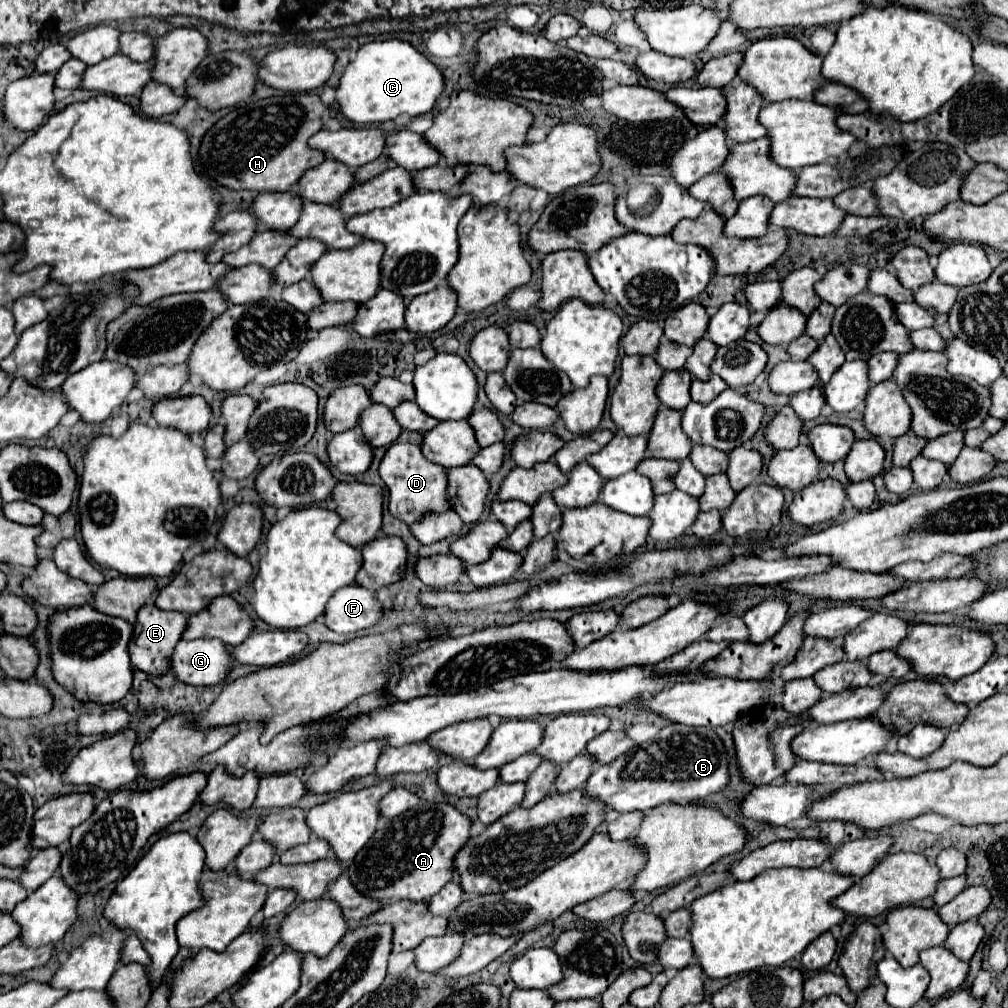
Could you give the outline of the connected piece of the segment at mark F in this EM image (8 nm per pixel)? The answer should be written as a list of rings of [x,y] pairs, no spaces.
[[[348,585],[336,591],[324,609],[324,625],[334,633],[354,633],[380,619],[380,603],[364,587]]]

